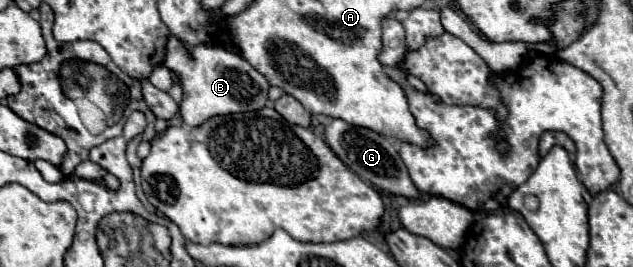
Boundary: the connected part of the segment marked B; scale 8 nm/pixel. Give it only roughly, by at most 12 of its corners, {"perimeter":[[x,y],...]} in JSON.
{"perimeter":[[171,35],[181,117],[257,111],[267,79],[241,55]]}

